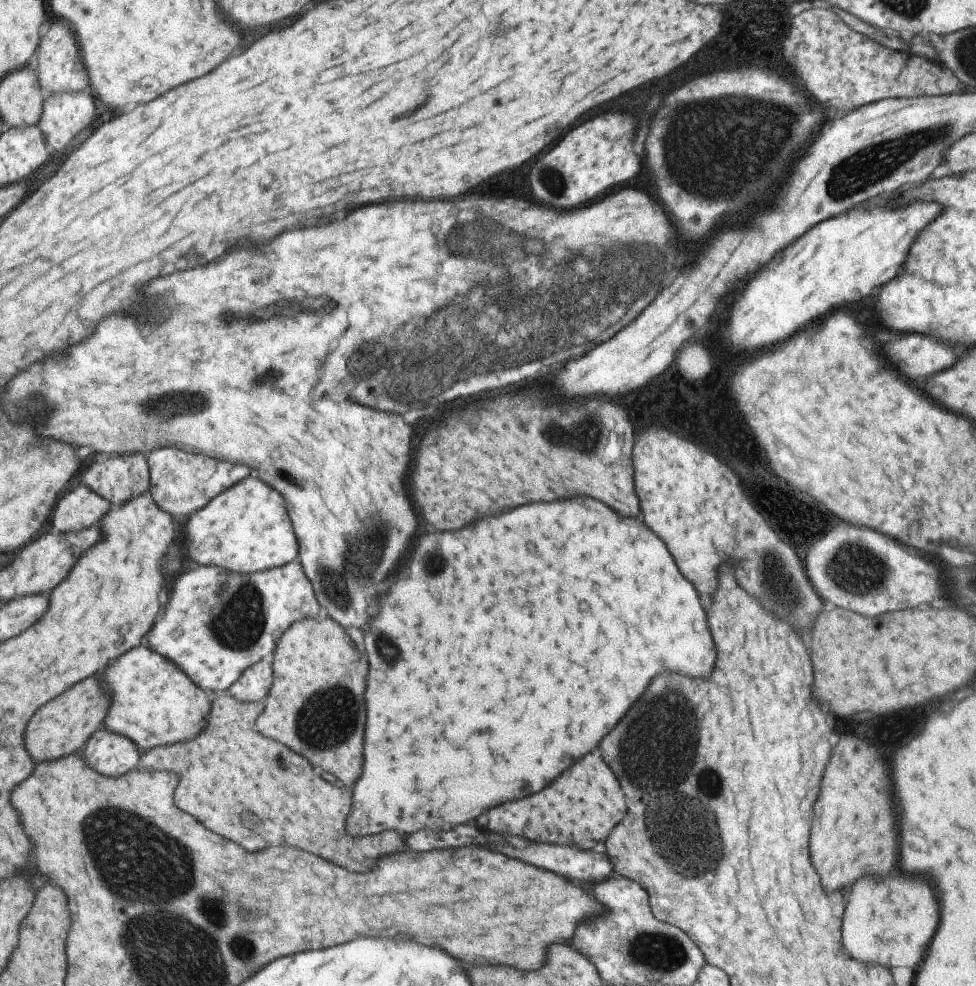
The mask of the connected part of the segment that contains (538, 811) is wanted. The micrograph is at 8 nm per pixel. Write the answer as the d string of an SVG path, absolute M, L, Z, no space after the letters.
M587 754L579 762L571 764L559 778L547 786L543 792L533 794L523 800L507 802L489 812L489 830L491 832L507 832L517 836L527 836L531 840L543 840L559 844L591 850L597 842L605 842L611 830L625 816L625 794L613 772L599 758L599 754Z

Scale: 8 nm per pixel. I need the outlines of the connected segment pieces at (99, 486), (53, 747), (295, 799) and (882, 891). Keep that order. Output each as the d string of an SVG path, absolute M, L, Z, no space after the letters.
M125 454L125 456L107 458L107 460L91 460L87 470L83 472L83 482L91 486L91 490L107 498L115 508L121 508L127 502L141 498L143 494L149 494L151 464L149 464L149 458L145 458L143 454Z
M97 676L87 678L87 682L79 682L75 690L67 690L67 694L61 694L43 706L43 710L39 710L39 714L35 714L27 726L27 750L33 756L35 764L41 766L47 762L59 762L83 752L89 740L103 728L109 708L111 700L105 690L99 688Z
M231 692L211 694L211 696L213 696L213 706L211 706L209 722L199 738L179 742L173 746L145 750L145 754L141 756L141 764L137 768L139 772L177 772L181 776L181 782L175 790L175 796L181 796L181 800L185 800L185 804L179 804L183 806L183 810L199 818L199 822L203 820L203 824L209 830L215 830L217 834L235 840L247 850L263 850L269 846L285 844L285 846L295 846L311 854L323 856L325 860L333 860L333 864L337 862L339 866L347 866L349 870L367 872L379 856L393 854L399 850L407 852L407 842L405 842L407 836L399 834L397 830L371 834L363 838L347 836L349 832L347 820L353 810L353 792L347 786L325 782L305 756L295 754L291 748L287 752L287 746L283 746L281 742L269 740L263 734L259 734L255 722L259 722L261 714L267 710L267 700L241 702Z
M891 872L887 878L883 878L883 882L871 882L869 878L861 878L859 882L855 882L845 904L845 914L841 922L841 940L847 954L857 962L881 964L885 968L895 966L913 968L923 958L923 952L929 944L929 938L935 932L935 926L937 926L937 902L927 882L923 882L921 878L909 878Z

